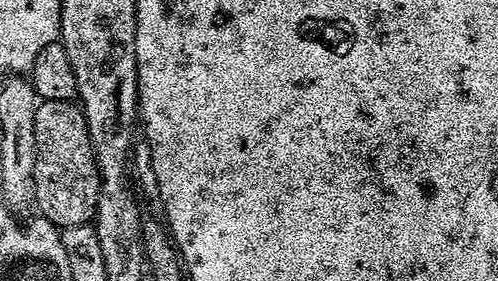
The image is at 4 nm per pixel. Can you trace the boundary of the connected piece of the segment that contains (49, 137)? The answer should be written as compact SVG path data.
M43 100L36 110L36 170L34 171L34 204L39 208L41 219L52 222L55 228L71 228L81 224L89 224L98 215L98 199L102 189L102 179L98 173L98 163L94 157L92 138L88 134L88 122L84 118L81 107L74 100Z

